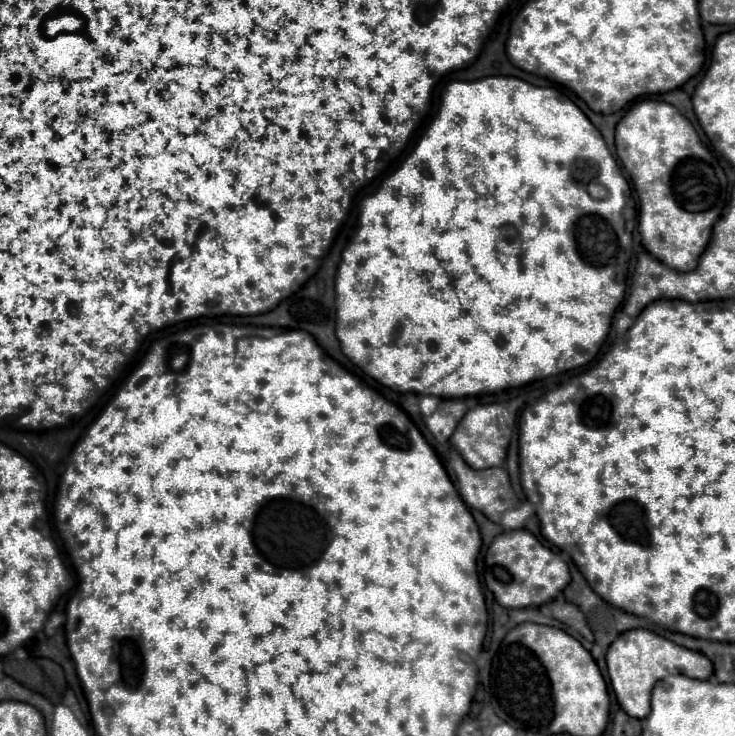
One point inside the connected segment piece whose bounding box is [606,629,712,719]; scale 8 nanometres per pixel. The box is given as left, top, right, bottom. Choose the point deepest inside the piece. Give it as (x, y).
(638, 658)

